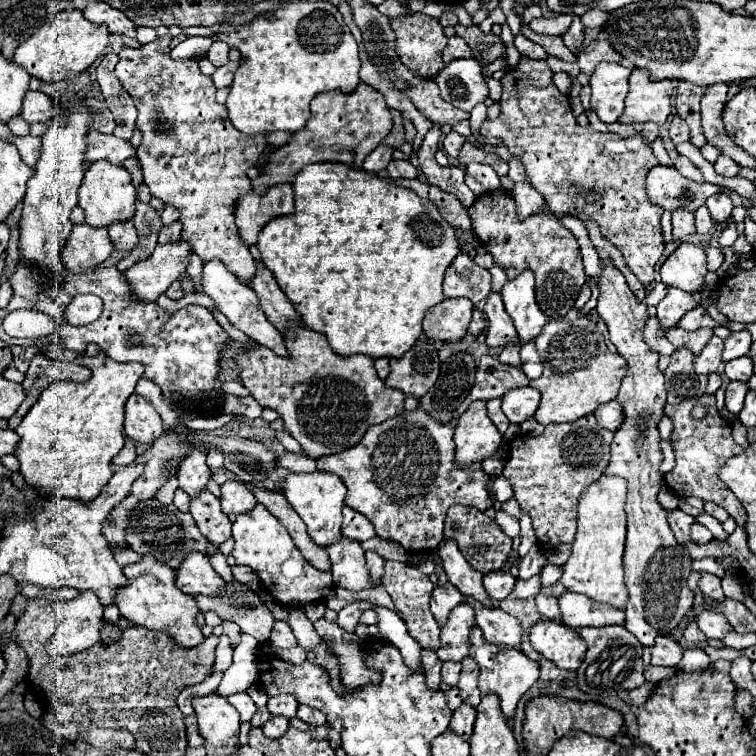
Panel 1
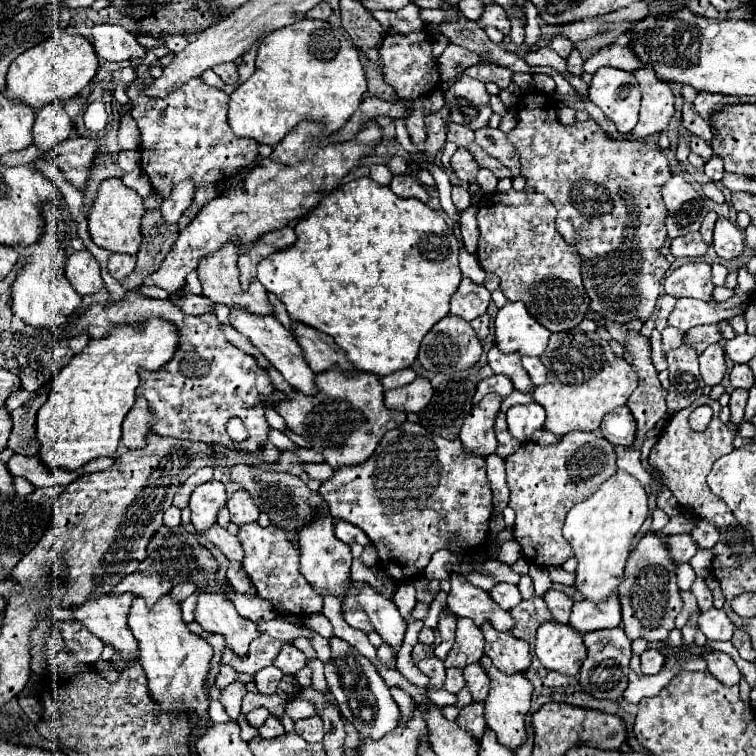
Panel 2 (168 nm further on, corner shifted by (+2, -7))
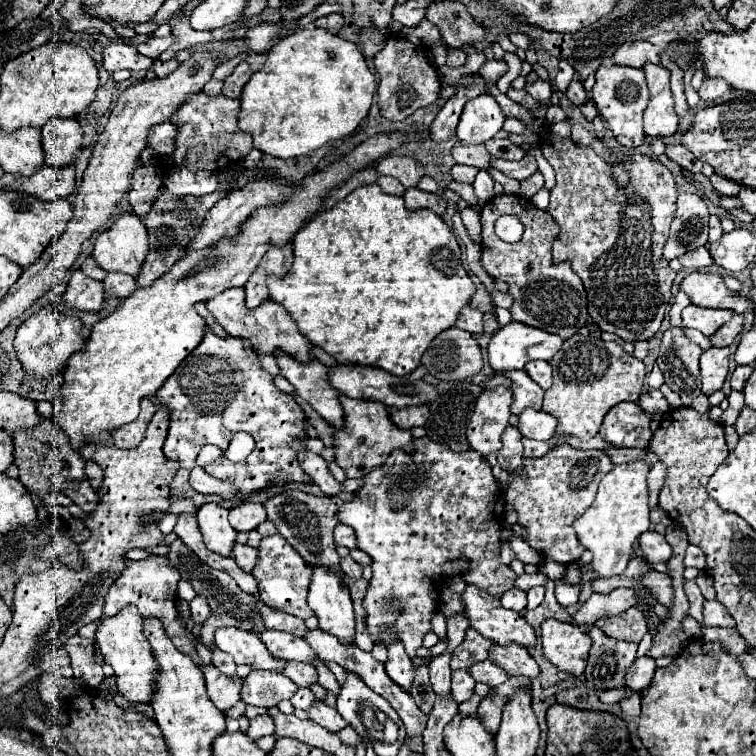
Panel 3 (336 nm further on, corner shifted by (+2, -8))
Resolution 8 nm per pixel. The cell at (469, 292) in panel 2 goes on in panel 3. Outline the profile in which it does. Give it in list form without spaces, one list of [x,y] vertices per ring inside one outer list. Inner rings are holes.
[[[467,303],[467,305],[463,305],[463,309],[461,309],[459,317],[457,317],[455,327],[465,329],[465,331],[469,331],[469,333],[479,335],[479,333],[483,331],[481,319],[483,319],[483,311],[481,311],[481,309],[477,309],[477,307],[473,307],[471,303]]]

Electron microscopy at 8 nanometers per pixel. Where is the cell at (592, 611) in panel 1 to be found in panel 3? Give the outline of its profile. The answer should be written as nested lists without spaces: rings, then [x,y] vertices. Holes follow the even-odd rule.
[[[613,589],[611,593],[603,595],[603,593],[593,593],[583,605],[581,609],[573,615],[575,623],[583,629],[589,629],[595,621],[603,619],[603,617],[615,617],[621,615],[623,611],[627,611],[629,607],[635,605],[635,591],[631,589]]]

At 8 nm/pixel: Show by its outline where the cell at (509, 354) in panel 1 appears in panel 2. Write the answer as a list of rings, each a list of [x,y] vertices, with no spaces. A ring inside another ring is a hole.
[[[514,391],[510,396],[503,399],[503,402],[501,403],[500,410],[504,413],[507,412],[507,410],[516,404],[527,404],[529,402],[533,401],[532,398],[532,391],[528,393],[521,393],[519,391]]]

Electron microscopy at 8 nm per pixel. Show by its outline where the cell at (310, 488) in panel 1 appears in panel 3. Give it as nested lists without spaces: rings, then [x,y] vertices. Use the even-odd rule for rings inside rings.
[[[311,567],[311,585],[307,603],[313,609],[315,617],[319,619],[319,627],[343,643],[351,643],[355,635],[355,615],[353,615],[353,601],[349,595],[349,587],[343,583],[345,573],[343,571],[331,571],[331,567]]]

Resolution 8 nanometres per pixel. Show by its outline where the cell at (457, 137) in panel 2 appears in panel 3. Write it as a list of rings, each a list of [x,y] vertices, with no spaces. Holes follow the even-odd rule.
[[[455,141],[453,149],[451,149],[451,157],[455,159],[455,163],[463,163],[463,165],[475,165],[479,169],[489,169],[489,159],[491,155],[487,153],[485,145],[465,145],[461,141]]]

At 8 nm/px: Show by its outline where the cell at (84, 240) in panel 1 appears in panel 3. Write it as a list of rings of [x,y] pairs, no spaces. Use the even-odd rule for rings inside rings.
[[[75,269],[71,273],[71,279],[67,283],[65,291],[65,303],[77,311],[99,311],[103,305],[103,283],[91,279],[81,269]]]

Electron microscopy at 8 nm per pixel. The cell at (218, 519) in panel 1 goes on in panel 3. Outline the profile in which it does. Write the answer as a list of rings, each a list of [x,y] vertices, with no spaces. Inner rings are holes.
[[[235,543],[231,547],[231,559],[235,559],[235,563],[251,573],[251,569],[255,567],[255,547],[249,547],[249,545],[241,545],[241,543]]]

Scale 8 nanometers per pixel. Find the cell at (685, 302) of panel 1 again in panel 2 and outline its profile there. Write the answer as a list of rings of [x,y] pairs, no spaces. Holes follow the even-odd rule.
[[[733,296],[725,302],[715,302],[715,300],[701,302],[701,300],[691,300],[691,298],[679,298],[667,324],[679,330],[689,330],[701,324],[731,320],[733,316],[743,314],[743,310],[747,308],[747,302],[751,302],[749,296],[743,296],[743,298]]]

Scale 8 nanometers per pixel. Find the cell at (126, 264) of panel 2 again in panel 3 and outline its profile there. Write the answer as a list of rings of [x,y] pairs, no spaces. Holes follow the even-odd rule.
[[[119,271],[107,273],[107,277],[103,279],[103,285],[105,285],[105,297],[127,297],[137,289],[135,279]]]

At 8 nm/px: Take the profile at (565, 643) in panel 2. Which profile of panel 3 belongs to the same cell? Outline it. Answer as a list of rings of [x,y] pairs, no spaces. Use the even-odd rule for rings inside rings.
[[[547,619],[541,625],[541,637],[547,661],[571,675],[581,675],[585,671],[587,653],[591,649],[591,639],[585,629],[573,623]]]

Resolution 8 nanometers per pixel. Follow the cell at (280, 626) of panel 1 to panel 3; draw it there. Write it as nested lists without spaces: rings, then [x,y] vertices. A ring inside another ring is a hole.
[[[285,661],[283,675],[289,677],[299,687],[309,687],[317,681],[317,671],[309,663],[297,663],[297,661]]]

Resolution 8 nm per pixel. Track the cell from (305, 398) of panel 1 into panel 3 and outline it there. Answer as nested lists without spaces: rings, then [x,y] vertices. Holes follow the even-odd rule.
[[[339,395],[341,407],[343,407],[343,427],[333,427],[333,451],[335,451],[335,463],[345,471],[347,479],[359,479],[367,475],[377,465],[383,465],[387,455],[395,447],[409,447],[411,445],[411,431],[395,427],[391,421],[387,407],[383,403],[365,401],[365,399],[353,399],[347,395]]]

